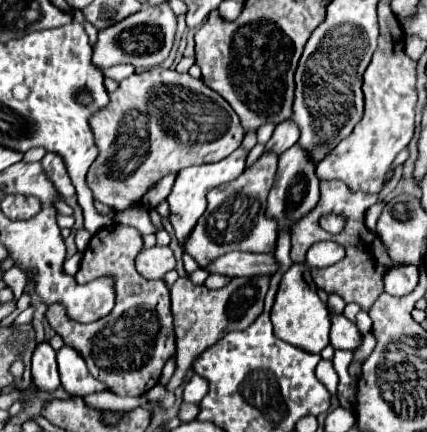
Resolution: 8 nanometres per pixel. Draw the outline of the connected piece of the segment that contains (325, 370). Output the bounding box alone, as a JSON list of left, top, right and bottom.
[316,359,338,395]

